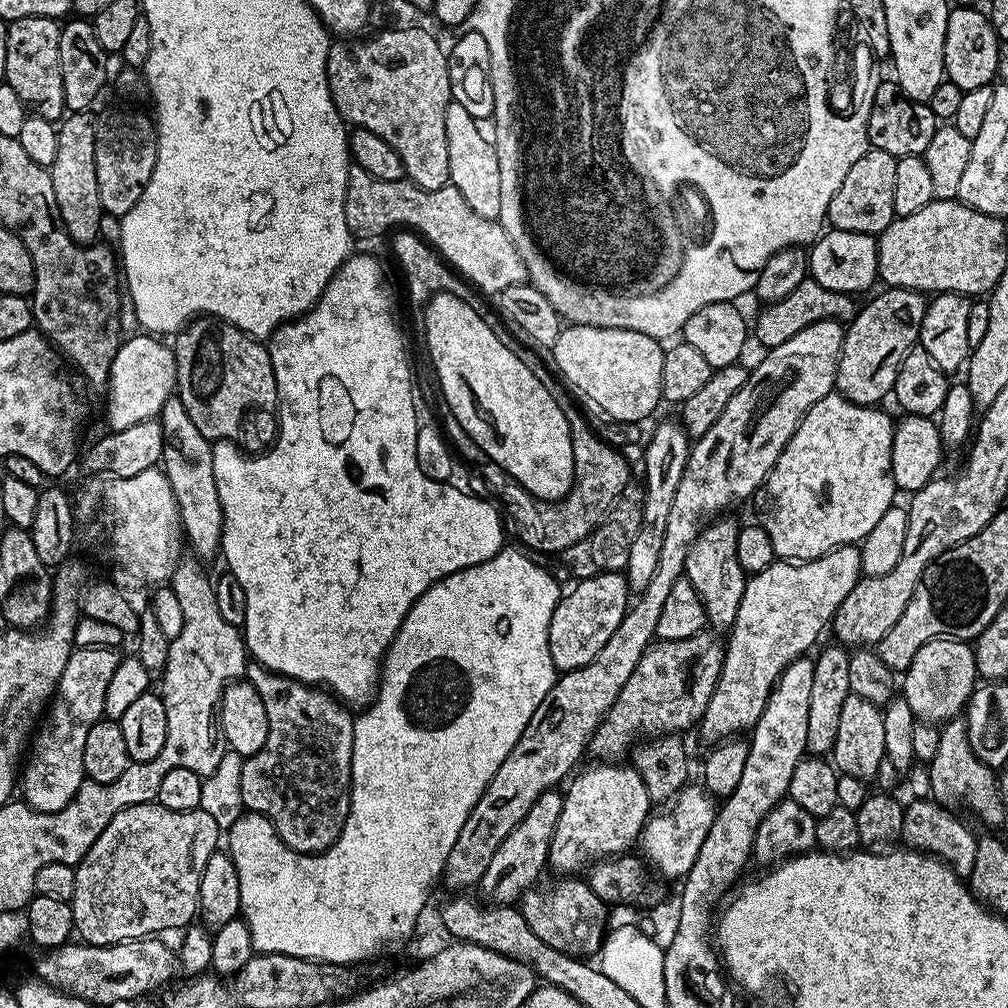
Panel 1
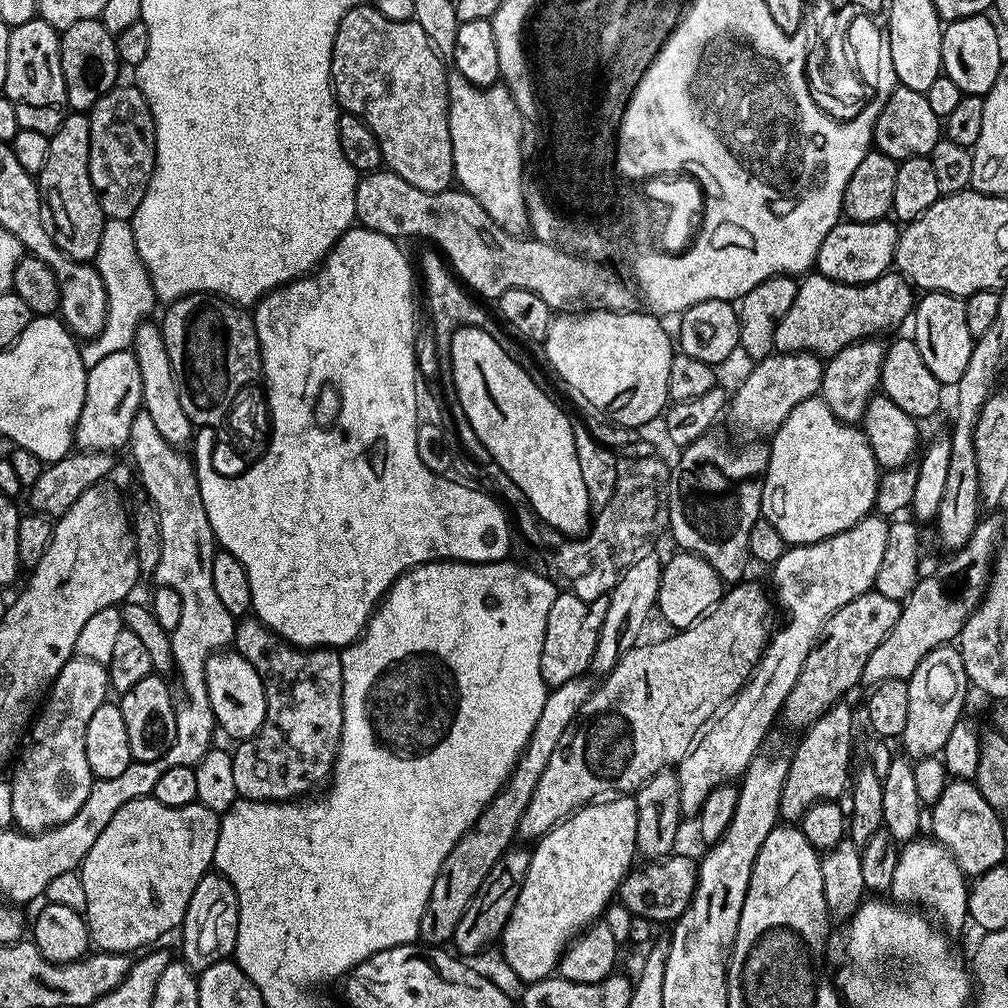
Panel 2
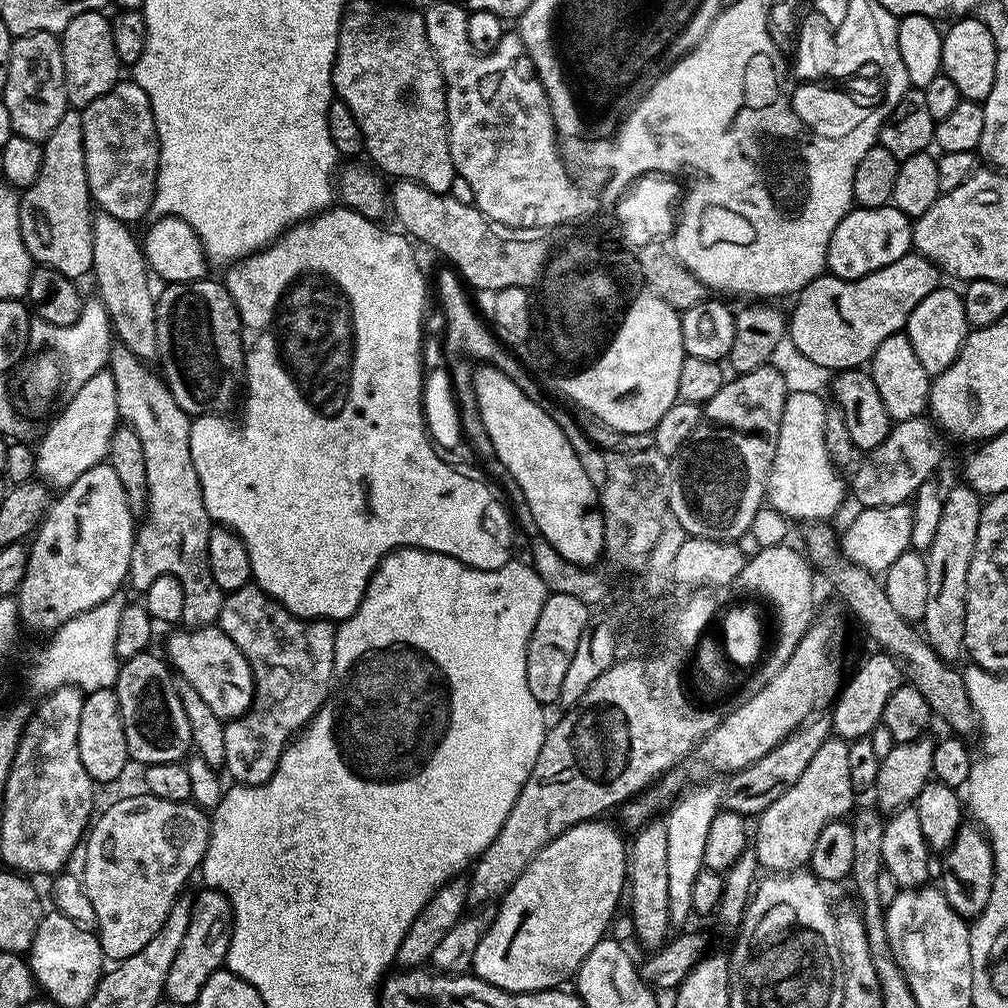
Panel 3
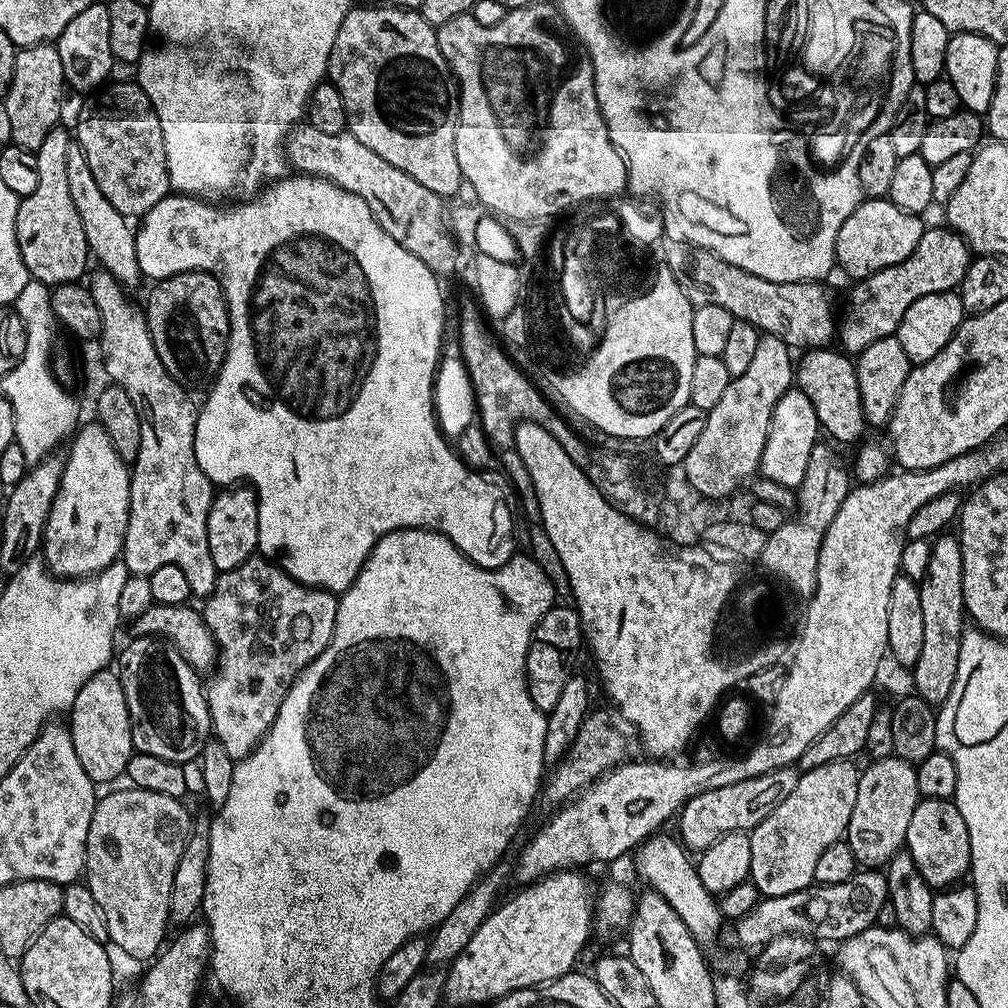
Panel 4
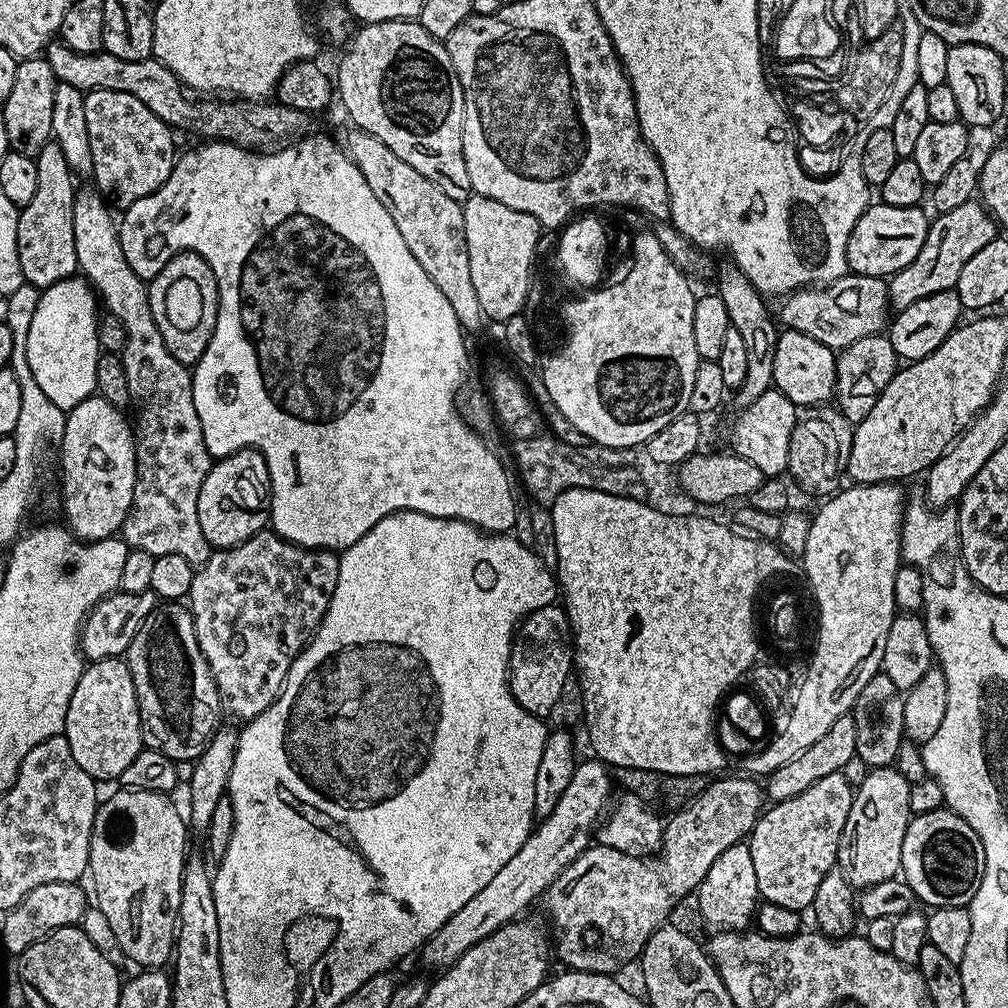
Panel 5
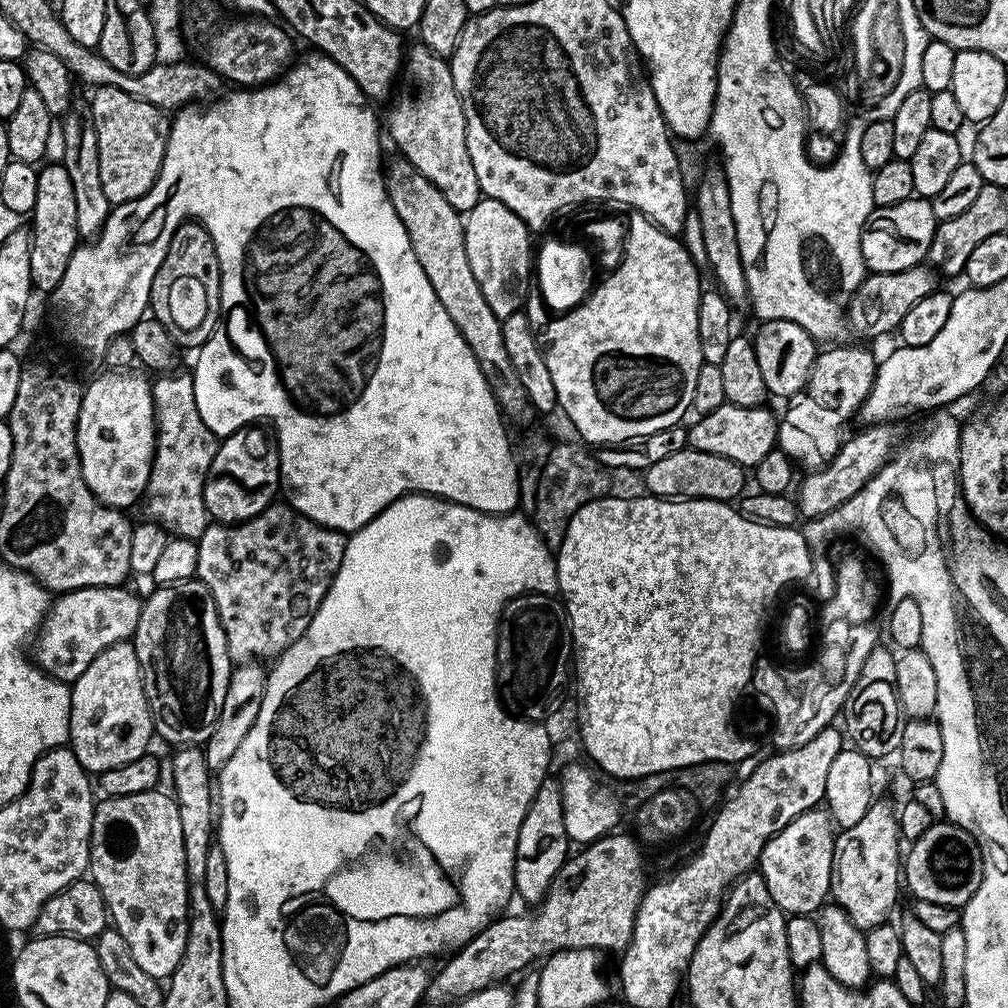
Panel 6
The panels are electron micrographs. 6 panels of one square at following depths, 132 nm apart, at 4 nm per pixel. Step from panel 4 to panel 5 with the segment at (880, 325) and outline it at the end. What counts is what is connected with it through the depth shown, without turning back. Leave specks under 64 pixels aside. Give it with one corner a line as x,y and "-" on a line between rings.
979,199
962,202
962,206
954,210
939,213
929,223
926,242
922,242
918,258
914,258
910,266
895,272
887,281
889,305
899,310
918,302
918,298
953,291
958,282
958,274
962,274
962,266
966,266
966,261
973,254
978,254
986,242
997,239
997,236
998,225
992,213

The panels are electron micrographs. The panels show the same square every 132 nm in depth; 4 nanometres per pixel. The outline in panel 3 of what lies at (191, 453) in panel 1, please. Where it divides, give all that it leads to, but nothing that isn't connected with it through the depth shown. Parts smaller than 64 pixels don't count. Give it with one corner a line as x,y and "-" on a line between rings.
99,211
92,222
94,230
92,279
100,291
99,303
106,306
115,339
139,360
157,359
158,322
156,321
156,296
148,285
150,269
139,239
134,238
131,227
124,221

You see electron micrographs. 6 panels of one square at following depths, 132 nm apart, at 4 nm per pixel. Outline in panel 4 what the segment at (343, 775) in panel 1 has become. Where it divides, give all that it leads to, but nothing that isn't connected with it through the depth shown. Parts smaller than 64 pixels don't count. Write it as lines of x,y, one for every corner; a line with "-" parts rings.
253,554
249,560
242,562
242,566
234,566
234,570
226,570
217,575
214,582
214,590
203,601
204,608
202,607
202,615
216,643
216,655
218,657
214,665
214,671
211,673
211,676
213,675
212,681
209,684
207,681
206,684
206,695
208,698
208,713
212,719
211,735
214,737
215,743
220,744
222,750
226,750
226,754
230,754
232,760
237,762
244,760
256,749
257,744
264,739
264,735
270,730
274,718
278,718
278,710
282,706
290,686
295,682
296,677
299,676
300,671
310,662
314,662
314,658
318,658
318,654
322,654
326,650
326,646
334,634
337,603
337,593
327,592
324,588
310,588
307,584
299,584
297,580
291,580
281,570
279,564
260,554

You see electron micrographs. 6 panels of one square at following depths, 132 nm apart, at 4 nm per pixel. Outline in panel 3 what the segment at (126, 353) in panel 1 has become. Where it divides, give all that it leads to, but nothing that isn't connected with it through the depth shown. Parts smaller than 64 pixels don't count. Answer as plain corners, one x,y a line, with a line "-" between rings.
111,371
94,374
94,378
75,388
71,395
64,409
49,422
40,444
35,445
36,476
52,490
69,488
86,470
107,461
111,436
120,420
118,386
114,386

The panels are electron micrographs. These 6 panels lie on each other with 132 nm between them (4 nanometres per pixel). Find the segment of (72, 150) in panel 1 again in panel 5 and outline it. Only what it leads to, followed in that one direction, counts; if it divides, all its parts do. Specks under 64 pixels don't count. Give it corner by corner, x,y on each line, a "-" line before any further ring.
55,142
42,146
34,159
38,166
38,187
34,189
34,198
30,198
28,205
19,209
17,248
25,281
43,290
51,284
77,275
74,254
74,198
78,188
77,185
72,185
74,175
61,147

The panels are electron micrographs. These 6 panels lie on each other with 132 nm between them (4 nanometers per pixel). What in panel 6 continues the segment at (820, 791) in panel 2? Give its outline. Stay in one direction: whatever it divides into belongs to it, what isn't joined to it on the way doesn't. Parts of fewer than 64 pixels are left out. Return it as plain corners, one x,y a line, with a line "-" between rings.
817,806
798,814
790,826
778,830
770,842
766,842
758,871
766,882
766,890
770,890
770,898
774,898
788,916
812,916
819,913
829,899
836,837
828,808

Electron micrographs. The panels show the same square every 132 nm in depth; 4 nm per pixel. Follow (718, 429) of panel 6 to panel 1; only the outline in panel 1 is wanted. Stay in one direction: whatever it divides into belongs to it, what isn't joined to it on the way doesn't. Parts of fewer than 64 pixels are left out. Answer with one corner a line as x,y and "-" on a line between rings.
833,394
814,402
814,406
810,406
810,410
806,410
798,430
794,430
790,442
786,442
786,450
782,450
778,462
770,470
768,479
764,481
762,490
757,492
754,497
756,512
760,515
757,516
758,523
766,530
766,534
770,534
770,543
774,546
774,554
777,558
789,562
813,560
830,550
841,548
844,544
859,545
866,538
866,534
870,534
870,530
874,530
875,524
882,519
882,514
886,514
886,510
893,507
895,500
892,499
898,496
898,489
892,477
892,463
890,462
892,439
894,438
894,420
893,417
888,417
882,409
883,407
880,406
855,404
847,400
845,396

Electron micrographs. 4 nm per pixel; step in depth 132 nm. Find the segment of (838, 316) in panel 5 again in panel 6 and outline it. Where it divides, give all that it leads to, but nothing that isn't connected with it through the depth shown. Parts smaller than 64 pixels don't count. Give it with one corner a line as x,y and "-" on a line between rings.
927,263
916,264
913,268
907,268
901,272
874,272
865,275
860,289
852,295
852,303
846,309
846,324
849,329
852,328
860,336
884,336
887,332
895,333
900,327
902,318
906,318
909,312
917,302
922,302
931,292
937,291
938,273
935,268

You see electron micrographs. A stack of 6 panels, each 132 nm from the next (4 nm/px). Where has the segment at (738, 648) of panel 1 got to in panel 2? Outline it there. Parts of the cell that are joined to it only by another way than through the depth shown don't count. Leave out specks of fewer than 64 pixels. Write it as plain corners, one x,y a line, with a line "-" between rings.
869,514
850,530
839,532
825,540
785,547
782,558
778,558
778,562
771,565
771,591
778,608
780,606
784,611
784,625
777,632
775,629
771,633
768,647
765,648
752,676
742,686
742,690
738,690
738,694
725,703
719,715
703,729
702,735
675,769
680,783
680,811
685,817
695,817
706,798
719,784
739,781
752,759
756,757
756,753
765,747
764,739
767,738
772,723
783,713
786,698
790,698
790,690
794,690
794,682
798,682
798,674
802,674
806,654
810,654
814,642
820,636
822,626
828,621
828,616
834,614
834,610
846,606
846,602
854,602
858,594
873,591
878,578
878,566
882,566
882,553
886,551
888,526
887,519

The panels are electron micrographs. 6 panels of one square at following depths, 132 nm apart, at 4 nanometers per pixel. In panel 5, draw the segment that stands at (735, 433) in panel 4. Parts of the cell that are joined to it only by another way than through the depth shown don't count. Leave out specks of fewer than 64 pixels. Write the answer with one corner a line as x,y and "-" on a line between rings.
725,262
719,265
718,280
720,276
720,288
718,295
722,302
726,302
726,314
730,314
732,328
742,334
746,345
746,382
742,382
740,388
735,389
737,405
743,406
754,402
768,388
773,387
772,379
774,378
774,346
778,335
778,324
768,313
768,308
764,305
765,297
746,278
746,274
737,264

